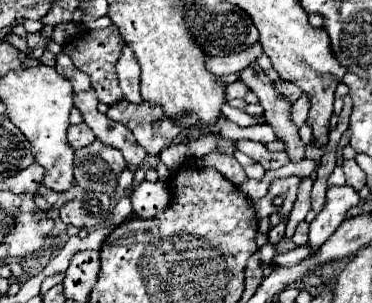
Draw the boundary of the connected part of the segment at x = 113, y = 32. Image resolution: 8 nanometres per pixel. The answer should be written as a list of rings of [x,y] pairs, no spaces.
[[[114,25],[100,29],[100,31],[78,33],[72,41],[68,41],[68,45],[64,45],[64,53],[74,61],[74,65],[80,71],[84,71],[90,77],[92,89],[96,91],[96,97],[100,103],[112,105],[122,99],[122,91],[118,87],[118,75],[116,75],[116,63],[118,63],[122,47],[124,47],[124,41]]]

